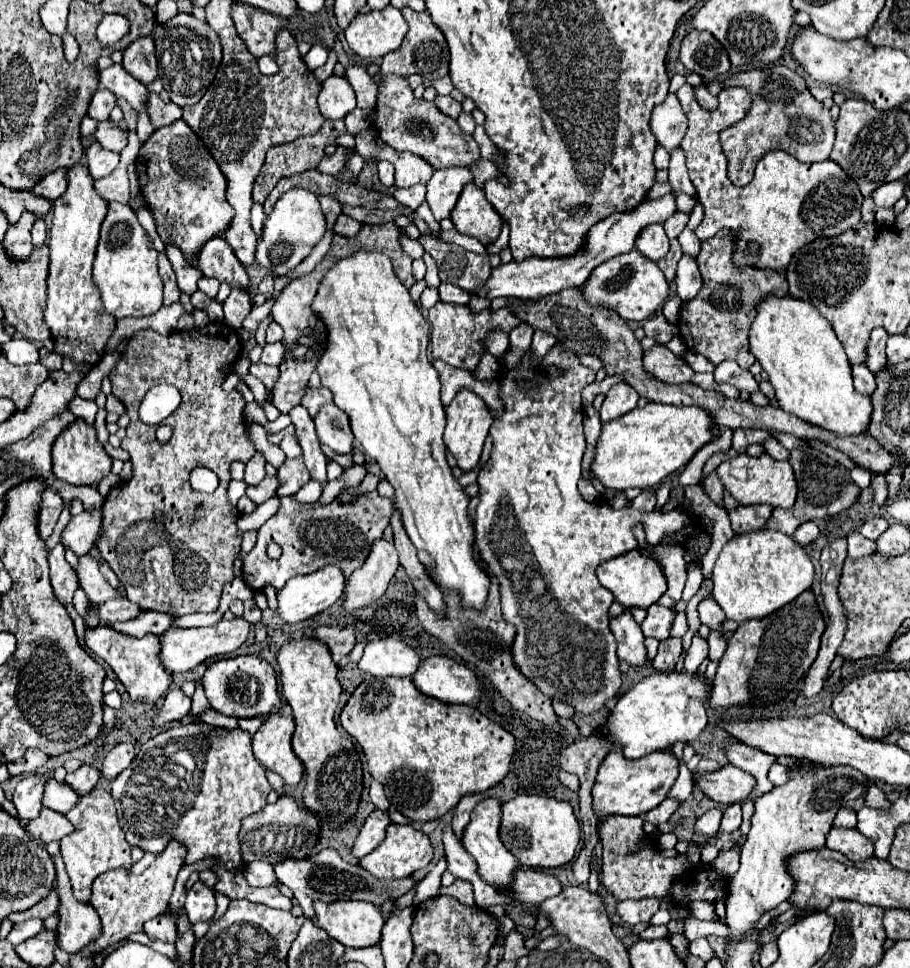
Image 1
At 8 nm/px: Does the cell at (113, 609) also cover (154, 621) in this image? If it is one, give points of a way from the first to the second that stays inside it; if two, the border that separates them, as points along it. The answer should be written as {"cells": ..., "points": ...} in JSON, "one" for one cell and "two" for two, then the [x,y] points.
{"cells":"two","points":[[109,625],[109,623],[131,620],[132,618],[138,616],[141,610]]}

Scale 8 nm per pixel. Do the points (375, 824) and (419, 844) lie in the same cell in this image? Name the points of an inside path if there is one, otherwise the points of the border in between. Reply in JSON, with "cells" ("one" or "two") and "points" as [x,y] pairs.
{"cells":"two","points":[[360,859],[382,844],[384,838],[386,838],[386,828],[391,823]]}

